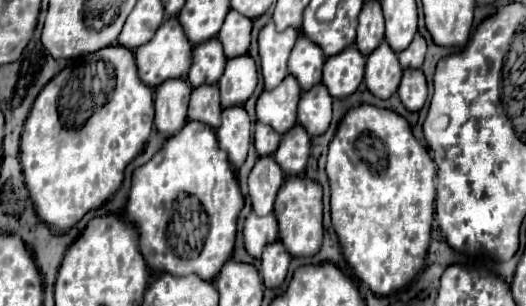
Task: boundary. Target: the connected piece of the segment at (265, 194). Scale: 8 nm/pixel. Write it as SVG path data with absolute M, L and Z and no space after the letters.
M273 155L259 157L249 173L249 195L253 211L257 215L267 215L273 211L273 201L283 185L283 171L279 169Z

